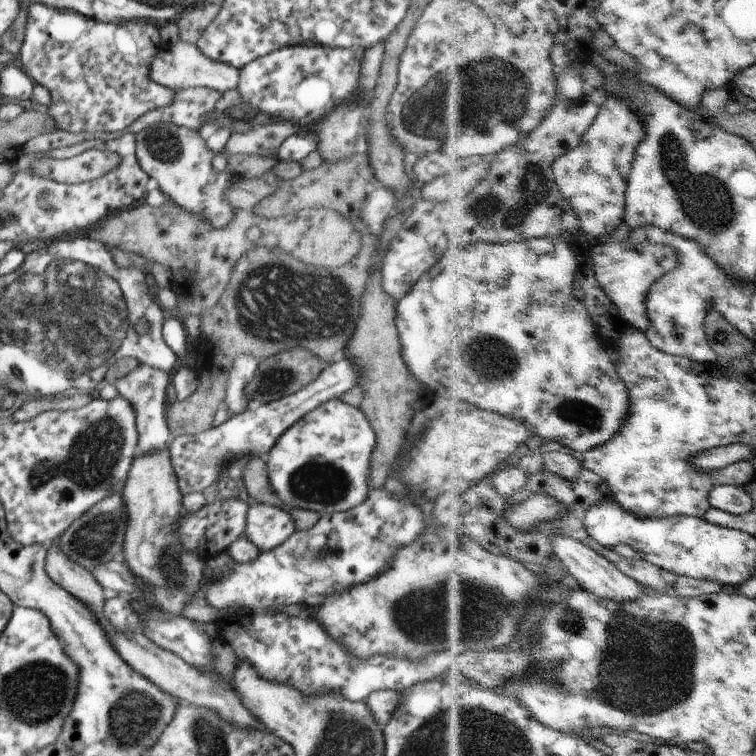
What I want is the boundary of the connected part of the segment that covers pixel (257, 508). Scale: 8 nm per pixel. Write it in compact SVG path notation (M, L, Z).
M249 500L247 525L243 536L255 544L260 553L279 547L295 530L295 520L286 510Z

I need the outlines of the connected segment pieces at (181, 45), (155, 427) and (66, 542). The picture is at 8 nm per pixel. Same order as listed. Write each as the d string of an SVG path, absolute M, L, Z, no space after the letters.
M182 40L176 44L166 45L158 51L150 67L150 76L154 82L176 92L180 89L208 87L224 93L231 88L236 89L239 83L239 69L224 61L215 61L204 56L196 45L185 43Z
M138 363L134 370L124 377L116 379L113 383L119 394L122 395L136 411L136 424L138 440L136 445L137 456L151 455L168 448L172 440L165 413L167 409L166 386L170 382L171 375L159 368Z
M115 492L99 500L79 519L76 519L60 537L61 549L66 556L81 567L91 571L97 565L109 562L124 562L123 553L125 529L127 528L127 508L122 493Z

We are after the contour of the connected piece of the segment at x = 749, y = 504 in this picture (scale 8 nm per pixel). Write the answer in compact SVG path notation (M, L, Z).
M720 485L711 494L714 507L730 514L745 515L754 510L754 500L745 487L736 485Z

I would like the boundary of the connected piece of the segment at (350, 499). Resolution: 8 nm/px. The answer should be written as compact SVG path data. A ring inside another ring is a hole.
M342 398L327 400L288 427L268 452L267 470L271 489L284 507L314 511L322 515L354 508L368 496L370 490L368 479L375 444L374 429L358 407L344 403Z

